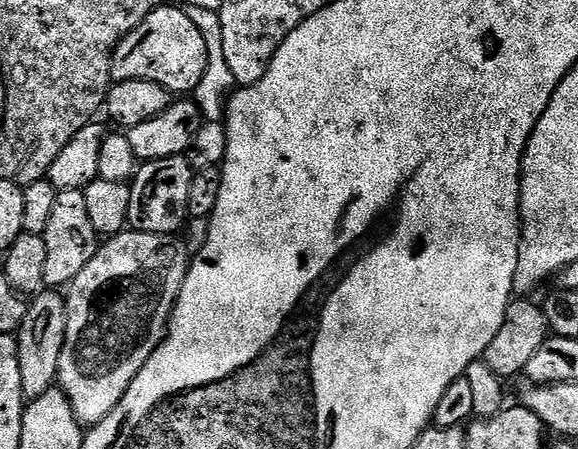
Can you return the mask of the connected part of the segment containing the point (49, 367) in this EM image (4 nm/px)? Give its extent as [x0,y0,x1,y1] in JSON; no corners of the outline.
[16,291,65,402]

